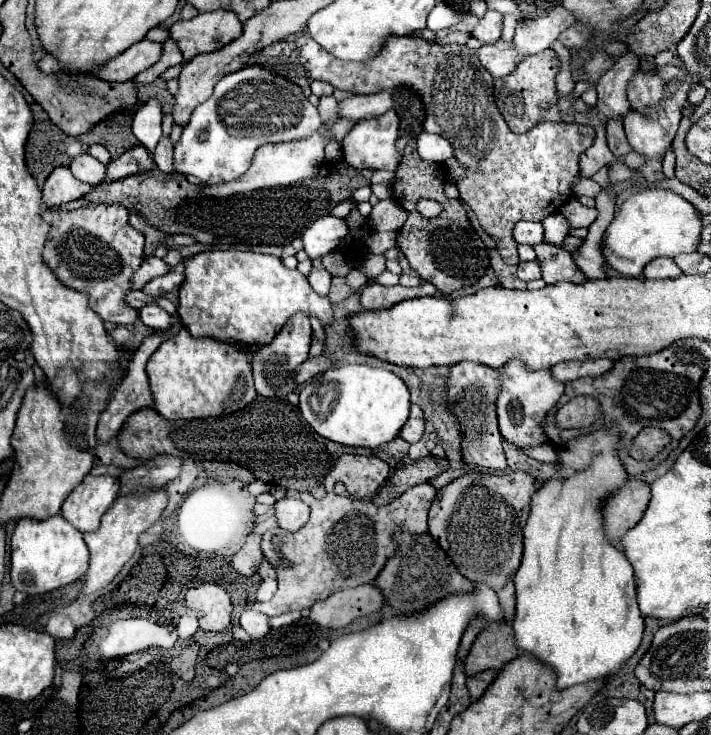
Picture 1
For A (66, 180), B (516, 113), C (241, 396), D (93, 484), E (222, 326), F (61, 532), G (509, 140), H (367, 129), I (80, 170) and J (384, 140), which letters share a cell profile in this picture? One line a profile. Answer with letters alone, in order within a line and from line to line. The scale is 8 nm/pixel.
A
B
C
D
E
F
G
H J
I

